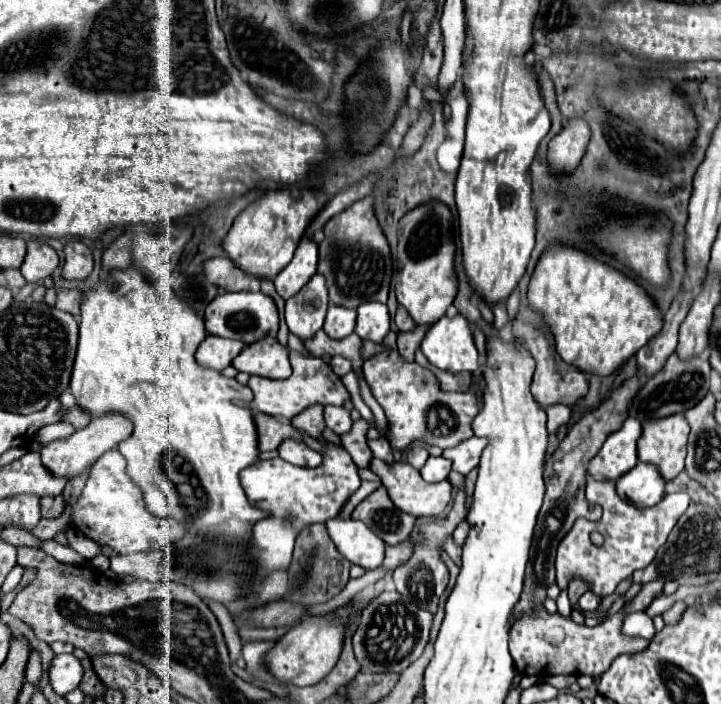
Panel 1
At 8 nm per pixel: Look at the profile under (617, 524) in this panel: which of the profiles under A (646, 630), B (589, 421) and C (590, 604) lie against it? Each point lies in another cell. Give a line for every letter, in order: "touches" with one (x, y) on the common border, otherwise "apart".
A: apart
B: touches (557, 547)
C: touches (594, 594)

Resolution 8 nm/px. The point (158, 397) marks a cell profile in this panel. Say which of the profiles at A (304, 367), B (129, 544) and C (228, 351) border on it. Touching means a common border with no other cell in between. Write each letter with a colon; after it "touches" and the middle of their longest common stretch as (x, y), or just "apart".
A: touches (248, 408)
B: touches (143, 495)
C: touches (198, 362)

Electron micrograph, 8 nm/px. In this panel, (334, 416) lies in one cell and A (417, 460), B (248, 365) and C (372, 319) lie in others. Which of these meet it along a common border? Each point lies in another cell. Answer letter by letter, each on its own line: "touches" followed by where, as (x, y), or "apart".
A: apart
B: apart
C: apart

